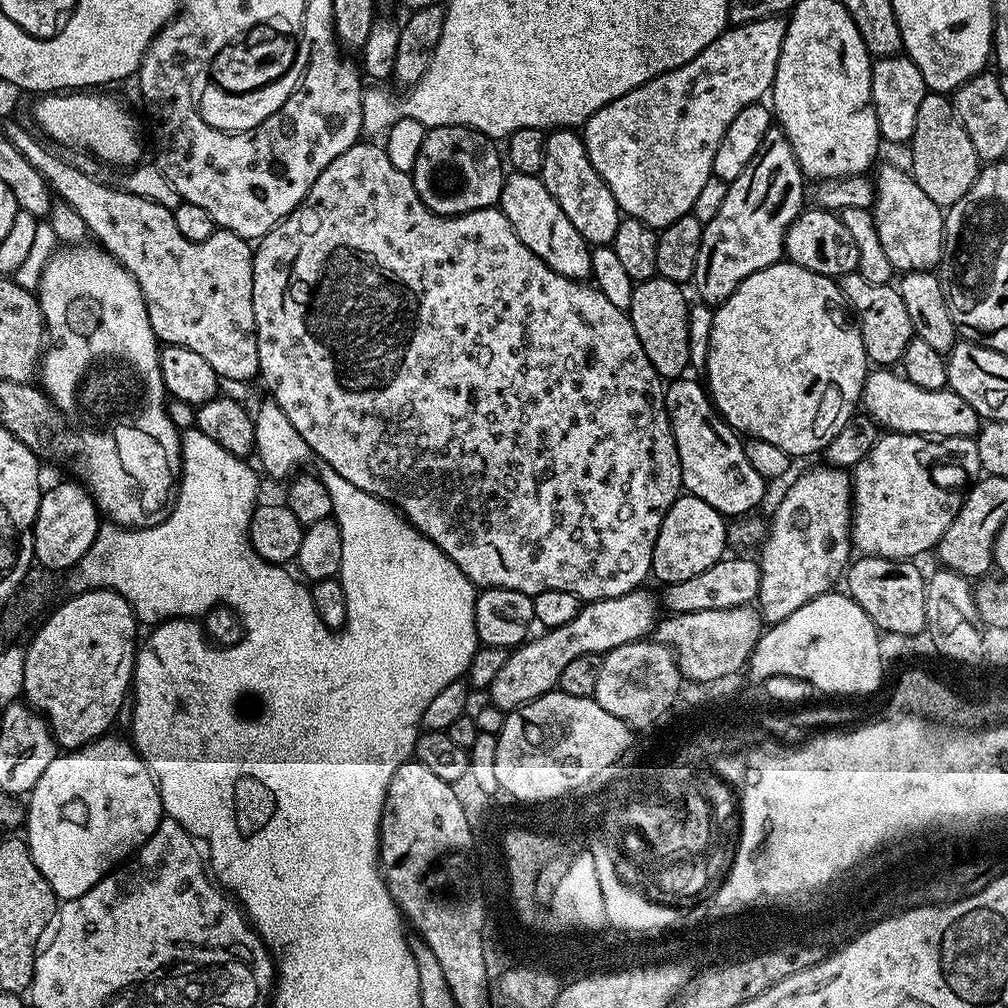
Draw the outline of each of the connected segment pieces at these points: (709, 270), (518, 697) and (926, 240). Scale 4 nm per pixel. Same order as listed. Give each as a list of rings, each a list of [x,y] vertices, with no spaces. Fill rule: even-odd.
[[[778,126],[768,128],[762,146],[758,146],[746,170],[729,183],[726,202],[722,202],[712,221],[704,225],[694,277],[696,292],[700,295],[697,297],[703,303],[719,306],[750,274],[781,263],[788,228],[806,204],[804,183],[806,177],[798,166],[798,158],[794,158],[786,134]]]
[[[644,591],[627,592],[614,598],[585,603],[580,613],[566,622],[566,626],[541,631],[541,636],[533,635],[511,649],[505,666],[486,689],[487,695],[492,695],[490,704],[505,714],[514,712],[523,704],[529,704],[553,691],[559,685],[560,675],[574,658],[592,653],[603,654],[623,644],[645,639],[657,625],[658,600]]]
[[[882,164],[874,175],[874,215],[886,258],[890,258],[893,269],[900,274],[935,269],[944,253],[945,209],[934,203],[905,169],[903,172],[892,164]]]

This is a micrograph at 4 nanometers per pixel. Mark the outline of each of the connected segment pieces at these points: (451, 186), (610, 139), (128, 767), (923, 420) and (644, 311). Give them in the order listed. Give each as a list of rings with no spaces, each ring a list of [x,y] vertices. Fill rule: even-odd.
[[[461,124],[427,129],[422,150],[418,150],[418,158],[414,158],[410,173],[414,190],[418,190],[418,198],[422,198],[425,206],[439,216],[461,216],[474,210],[497,207],[506,179],[506,168],[502,163],[501,149],[492,144],[495,143],[489,137],[477,132],[475,128],[464,128]]]
[[[780,16],[729,27],[693,60],[611,100],[583,121],[582,139],[594,170],[606,182],[625,217],[633,216],[657,230],[689,215],[702,186],[712,174],[722,134],[746,106],[763,101],[776,77],[786,23]]]
[[[108,739],[93,740],[79,750],[58,754],[54,762],[46,766],[46,774],[38,778],[26,800],[28,849],[34,858],[34,866],[38,866],[61,901],[86,894],[102,877],[135,856],[165,819],[156,780],[140,753],[127,739]]]
[[[880,366],[869,371],[864,383],[862,408],[867,415],[876,421],[881,429],[888,432],[905,432],[915,436],[943,438],[945,436],[975,437],[982,427],[980,415],[962,398],[951,390],[922,390],[914,386],[902,374],[894,373],[887,367]]]
[[[653,276],[651,280],[639,281],[633,287],[630,306],[627,308],[632,319],[638,342],[646,350],[646,358],[662,378],[680,378],[689,371],[688,362],[688,309],[689,301],[684,301],[685,289],[681,285]]]

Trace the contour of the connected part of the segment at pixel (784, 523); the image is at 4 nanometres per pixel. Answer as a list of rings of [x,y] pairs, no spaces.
[[[819,467],[802,473],[785,490],[759,549],[758,611],[761,621],[768,626],[790,618],[798,606],[806,606],[806,602],[822,593],[833,591],[832,583],[845,575],[854,552],[851,475],[842,468]]]

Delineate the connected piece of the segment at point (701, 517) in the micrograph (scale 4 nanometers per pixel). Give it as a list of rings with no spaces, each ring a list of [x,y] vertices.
[[[681,494],[670,506],[666,518],[662,518],[662,526],[658,530],[658,538],[654,542],[651,575],[661,580],[661,585],[681,584],[694,574],[702,574],[702,570],[710,570],[714,562],[725,559],[724,547],[729,547],[729,525],[714,506],[702,502],[702,498]]]

